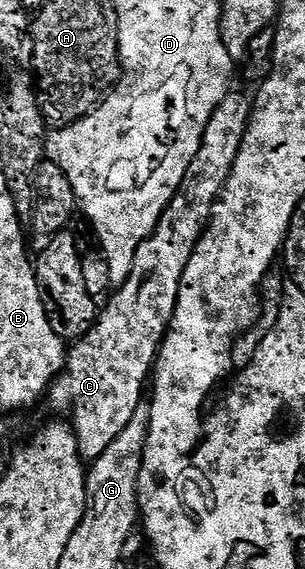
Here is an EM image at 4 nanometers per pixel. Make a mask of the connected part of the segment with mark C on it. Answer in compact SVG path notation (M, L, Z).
M232 90L219 103L217 110L213 110L213 118L209 118L209 126L205 126L205 134L201 138L201 150L197 150L197 158L193 158L177 194L161 214L154 234L139 244L129 278L124 284L118 285L116 292L119 293L104 308L102 305L91 329L80 340L74 341L73 347L67 353L66 368L60 372L58 380L49 389L52 406L59 412L71 411L72 418L70 417L69 423L75 429L79 454L84 461L90 462L105 454L113 438L117 438L117 434L121 434L121 430L125 430L125 426L133 422L133 414L137 414L137 410L144 403L143 383L146 380L148 383L152 375L155 357L159 355L159 345L163 343L163 336L171 325L185 266L189 266L189 258L207 229L213 206L233 170L233 162L241 150L241 142L249 126L252 107L252 101L248 97L246 100L238 90Z

